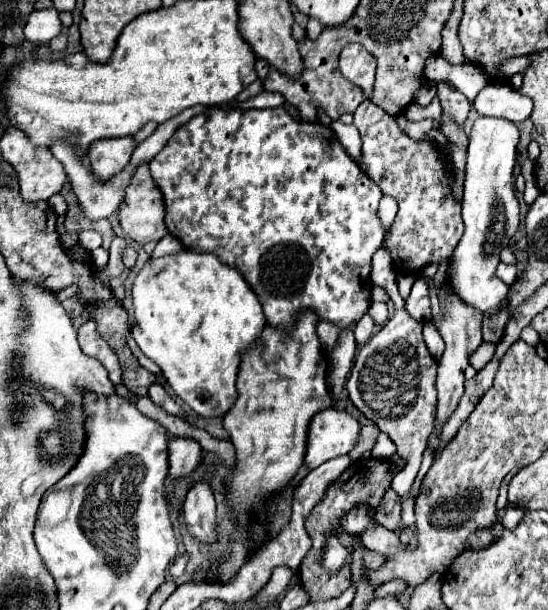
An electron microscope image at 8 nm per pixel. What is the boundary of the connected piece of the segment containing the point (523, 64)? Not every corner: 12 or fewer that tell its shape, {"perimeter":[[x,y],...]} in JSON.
{"perimeter":[[530,55],[502,61],[506,77],[524,73],[530,67]]}

